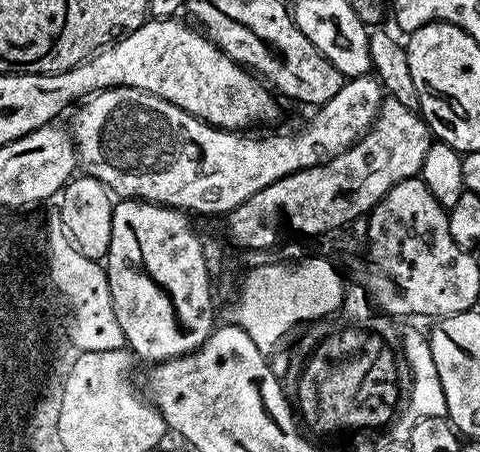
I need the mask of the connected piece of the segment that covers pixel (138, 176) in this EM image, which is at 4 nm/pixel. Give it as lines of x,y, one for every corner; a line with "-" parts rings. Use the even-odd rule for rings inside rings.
373,75
355,76
347,79
340,94
328,98
315,111
310,125
295,136
253,140
250,134
216,128
189,116
156,94
108,88
77,109
72,139
81,171
98,179
115,197
214,216
217,212
229,214
252,194
288,174
325,164
348,150
374,125
383,99
384,89

